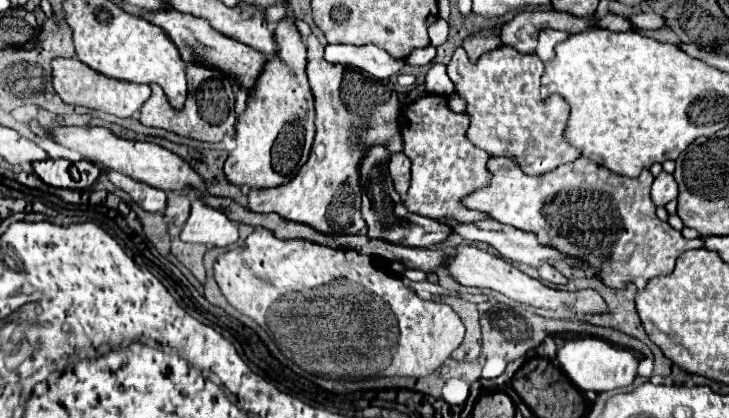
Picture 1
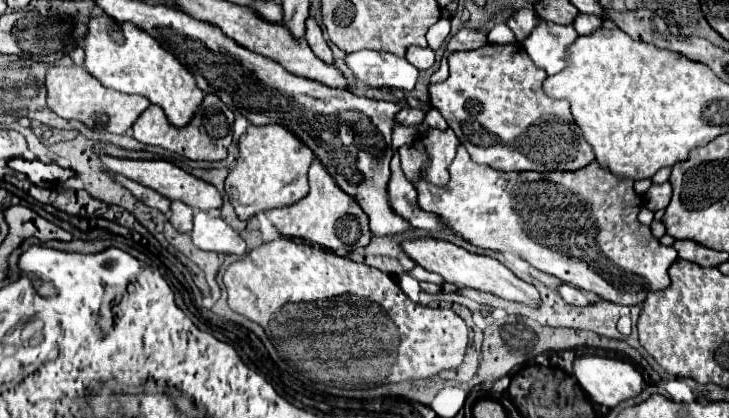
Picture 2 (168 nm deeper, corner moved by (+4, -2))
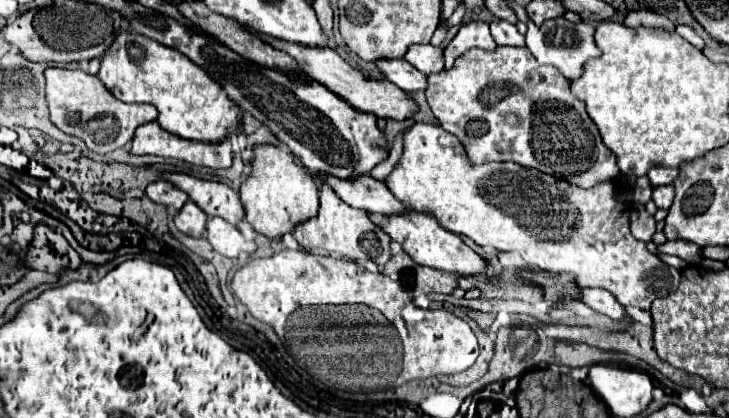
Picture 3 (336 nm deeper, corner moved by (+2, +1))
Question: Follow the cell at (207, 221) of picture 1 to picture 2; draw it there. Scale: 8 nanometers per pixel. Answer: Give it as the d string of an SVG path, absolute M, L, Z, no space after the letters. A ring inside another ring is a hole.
M204 210L194 212L194 228L190 232L190 238L202 250L236 256L246 254L246 242L240 238L240 234L222 218Z

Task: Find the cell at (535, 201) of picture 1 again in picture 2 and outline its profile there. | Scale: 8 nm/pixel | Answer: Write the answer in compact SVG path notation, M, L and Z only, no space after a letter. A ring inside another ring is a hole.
M420 142L404 144L398 152L406 178L416 186L420 208L438 214L444 224L474 246L518 254L540 272L552 274L566 284L590 290L602 300L616 304L644 302L648 290L660 290L670 284L668 268L678 258L676 250L660 244L660 240L652 236L650 226L640 224L638 212L644 206L644 198L634 190L634 180L630 178L614 178L596 162L574 172L504 172L488 168L486 164L476 164L460 146L448 168L448 188L436 188L434 184L420 180L422 166L426 162Z

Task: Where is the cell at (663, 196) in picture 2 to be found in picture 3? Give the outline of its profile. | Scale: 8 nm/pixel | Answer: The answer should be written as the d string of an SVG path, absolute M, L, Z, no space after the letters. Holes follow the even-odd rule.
M664 185L664 187L654 187L652 199L656 203L658 209L670 209L672 199L674 199L674 187L672 185Z

